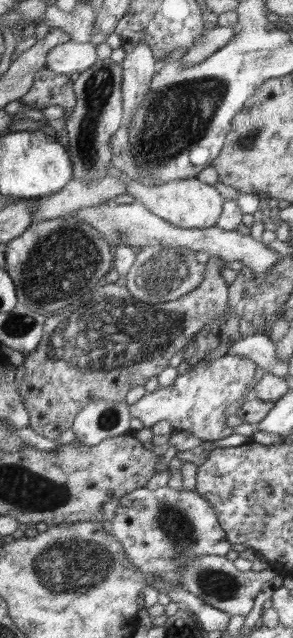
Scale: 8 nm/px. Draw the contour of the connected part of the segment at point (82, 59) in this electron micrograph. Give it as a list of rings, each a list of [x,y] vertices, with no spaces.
[[[69,40],[55,47],[46,60],[45,67],[53,72],[70,76],[72,73],[83,73],[98,61],[96,45],[89,43],[74,43]]]

